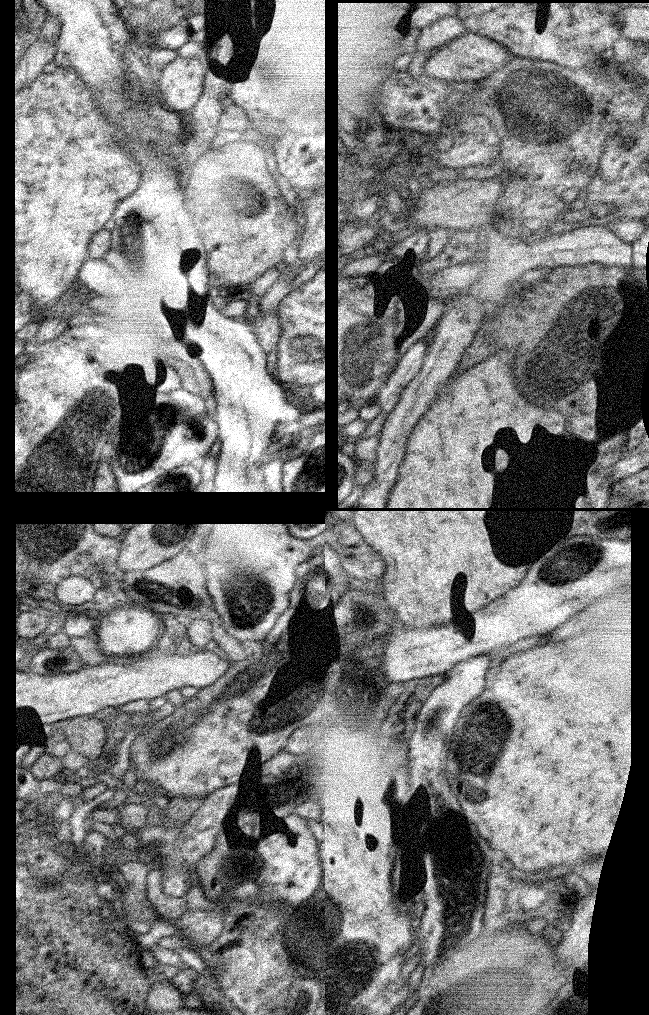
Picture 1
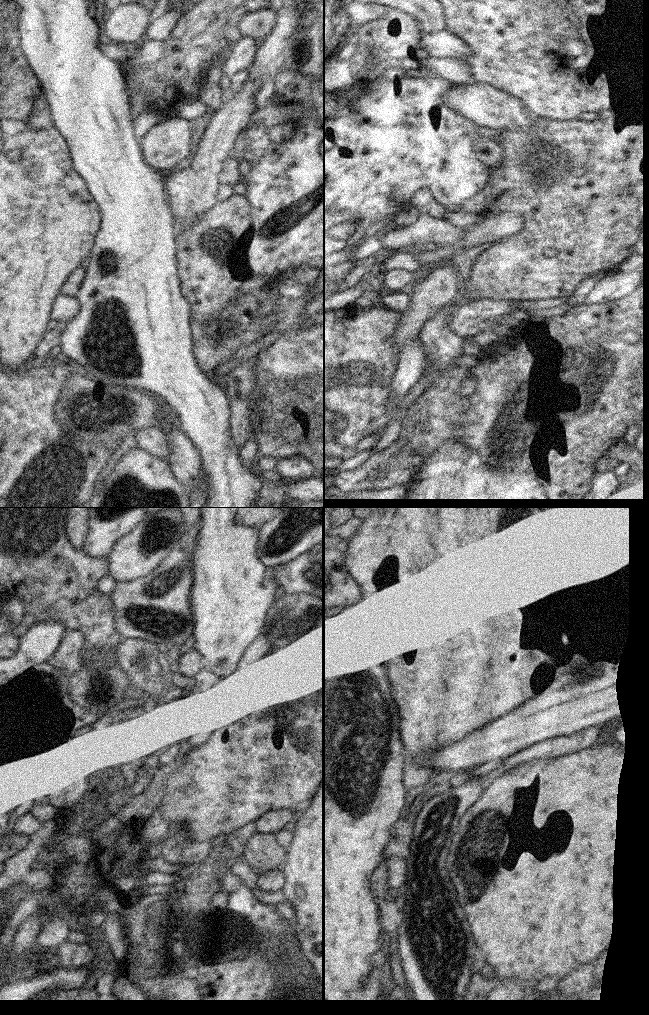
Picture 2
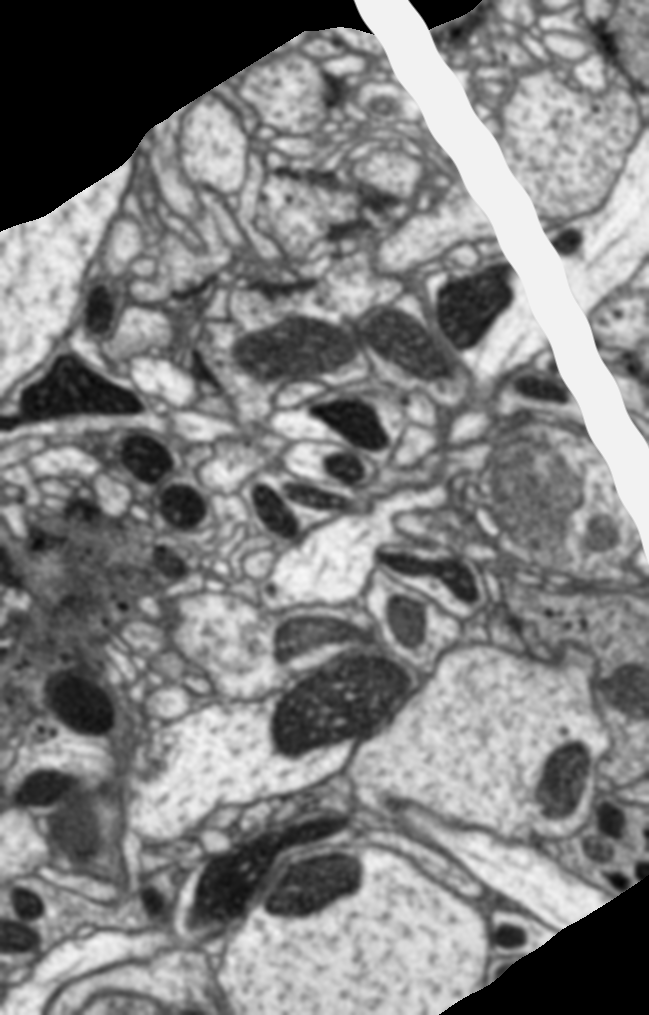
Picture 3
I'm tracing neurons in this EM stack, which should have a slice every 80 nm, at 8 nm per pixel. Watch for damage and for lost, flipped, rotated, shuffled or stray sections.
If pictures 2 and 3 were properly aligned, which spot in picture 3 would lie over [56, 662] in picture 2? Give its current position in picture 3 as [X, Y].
[179, 451]

